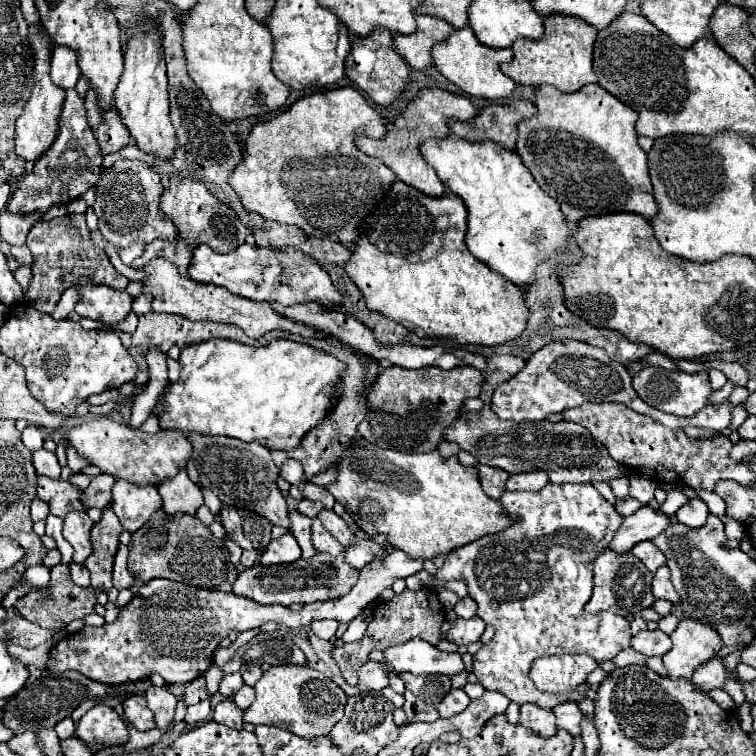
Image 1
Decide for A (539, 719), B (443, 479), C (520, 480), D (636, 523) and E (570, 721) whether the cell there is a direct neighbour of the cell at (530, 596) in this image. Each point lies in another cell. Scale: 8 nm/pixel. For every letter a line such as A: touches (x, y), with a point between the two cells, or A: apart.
A: touches (538, 704)
B: touches (487, 533)
C: touches (528, 490)
D: touches (614, 532)
E: touches (563, 702)

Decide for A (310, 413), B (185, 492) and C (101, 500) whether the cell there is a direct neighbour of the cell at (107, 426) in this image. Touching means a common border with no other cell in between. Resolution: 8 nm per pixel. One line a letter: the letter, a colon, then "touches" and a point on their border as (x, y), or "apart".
A: touches (174, 429)
B: touches (171, 476)
C: touches (109, 475)

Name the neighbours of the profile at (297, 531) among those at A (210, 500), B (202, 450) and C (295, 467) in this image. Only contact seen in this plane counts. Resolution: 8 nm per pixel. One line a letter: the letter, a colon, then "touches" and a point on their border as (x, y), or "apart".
A: apart
B: touches (289, 520)
C: apart

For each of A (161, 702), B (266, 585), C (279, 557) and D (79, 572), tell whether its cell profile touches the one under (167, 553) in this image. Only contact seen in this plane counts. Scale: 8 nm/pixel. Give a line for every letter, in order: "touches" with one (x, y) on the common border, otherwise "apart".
A: apart
B: touches (234, 583)
C: apart
D: apart

